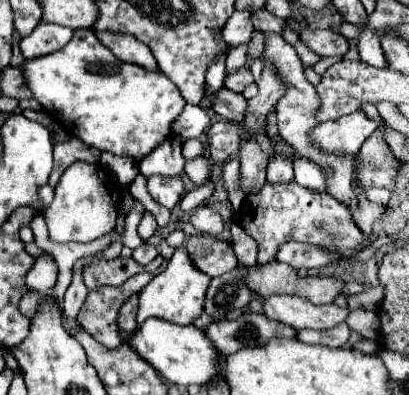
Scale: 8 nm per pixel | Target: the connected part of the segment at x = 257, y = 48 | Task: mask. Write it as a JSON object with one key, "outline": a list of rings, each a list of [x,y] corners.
{"outline":[[[255,31],[253,33],[253,39],[249,41],[249,49],[247,49],[247,69],[251,69],[251,63],[255,61],[255,59],[261,59],[263,57],[263,37],[265,37],[265,33],[261,33],[261,31]]]}

